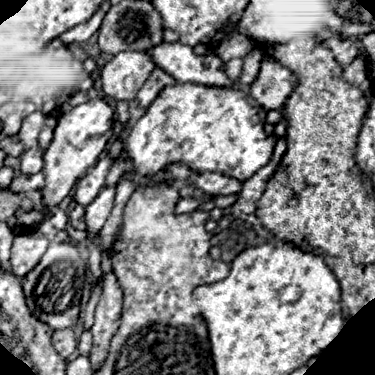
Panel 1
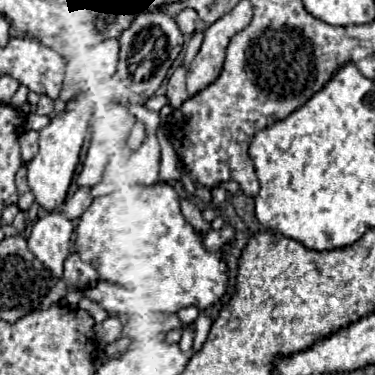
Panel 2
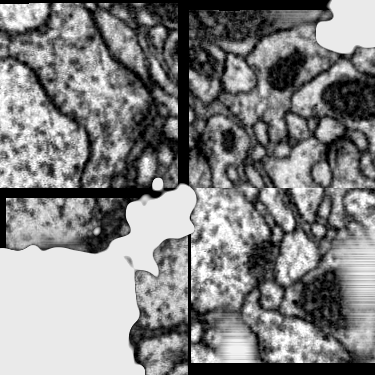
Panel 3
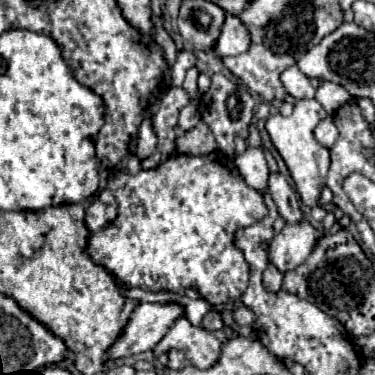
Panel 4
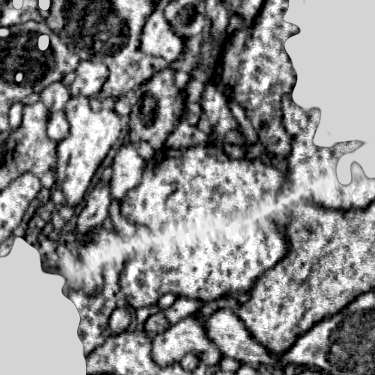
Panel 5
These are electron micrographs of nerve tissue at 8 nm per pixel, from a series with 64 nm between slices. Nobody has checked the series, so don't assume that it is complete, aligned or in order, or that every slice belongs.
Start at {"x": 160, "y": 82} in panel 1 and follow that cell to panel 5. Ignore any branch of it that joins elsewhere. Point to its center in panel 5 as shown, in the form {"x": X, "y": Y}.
{"x": 93, "y": 283}

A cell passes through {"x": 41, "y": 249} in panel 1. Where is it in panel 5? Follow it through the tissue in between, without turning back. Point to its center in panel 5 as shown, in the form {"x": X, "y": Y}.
{"x": 158, "y": 39}

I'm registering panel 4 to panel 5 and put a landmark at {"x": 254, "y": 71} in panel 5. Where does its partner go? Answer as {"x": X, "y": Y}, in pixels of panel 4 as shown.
{"x": 129, "y": 73}

